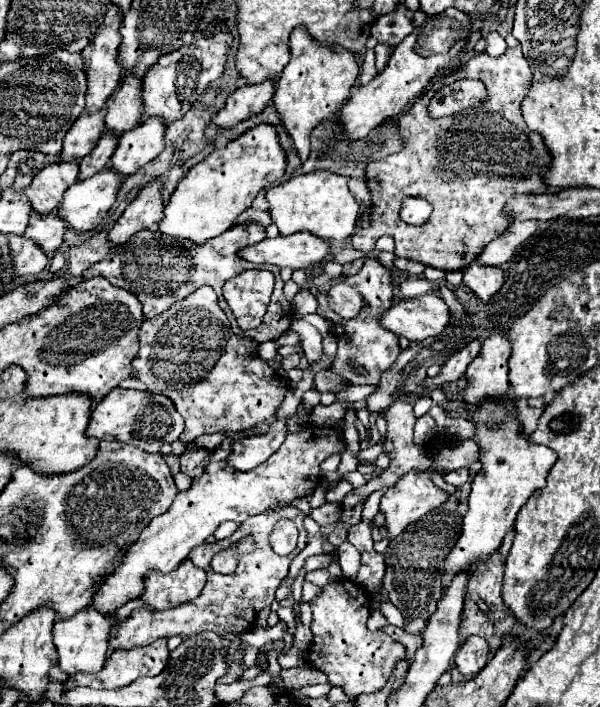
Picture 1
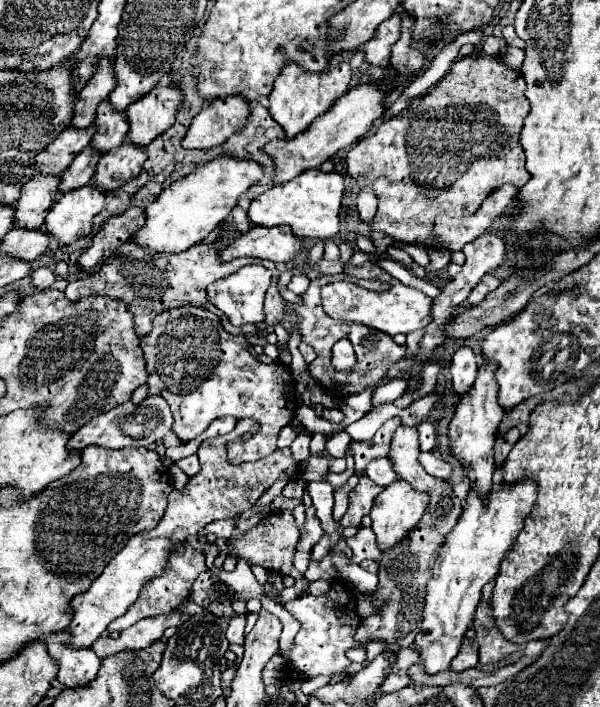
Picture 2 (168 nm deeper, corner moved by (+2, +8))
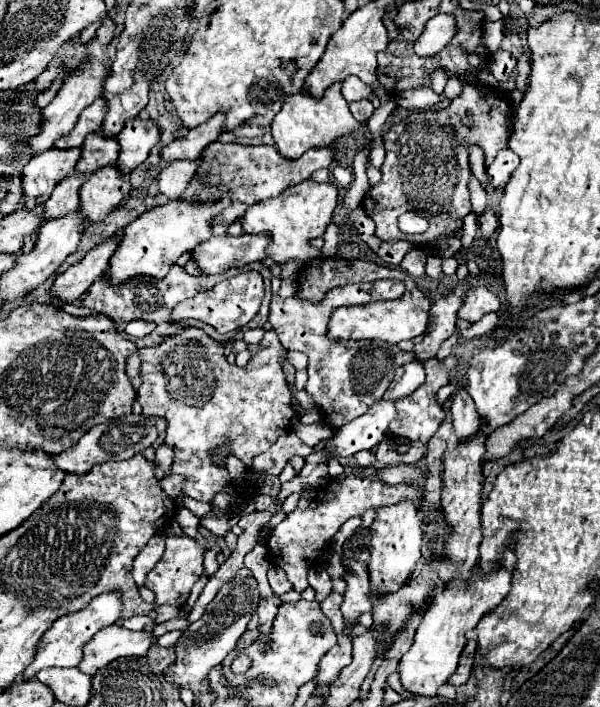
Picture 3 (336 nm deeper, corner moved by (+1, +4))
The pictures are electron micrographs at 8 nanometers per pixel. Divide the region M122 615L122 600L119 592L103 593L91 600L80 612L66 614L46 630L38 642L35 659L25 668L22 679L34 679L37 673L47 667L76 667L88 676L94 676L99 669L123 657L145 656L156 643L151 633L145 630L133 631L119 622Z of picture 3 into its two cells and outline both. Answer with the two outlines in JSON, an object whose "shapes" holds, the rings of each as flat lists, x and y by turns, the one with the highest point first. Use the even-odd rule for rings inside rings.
{"shapes":[[[119,592,103,593,91,600,87,607,81,609,80,612,66,614,51,625,49,630,46,630,46,635,38,642,35,659,25,668,22,679,34,679,37,673,47,667,72,668,79,665,83,659,83,645,90,642,97,634,103,630,119,622,122,615,122,600]],[[121,622,97,632,90,642,83,645,83,659,76,668,94,676,99,669,123,657,145,656,156,643,151,633,124,628]]]}

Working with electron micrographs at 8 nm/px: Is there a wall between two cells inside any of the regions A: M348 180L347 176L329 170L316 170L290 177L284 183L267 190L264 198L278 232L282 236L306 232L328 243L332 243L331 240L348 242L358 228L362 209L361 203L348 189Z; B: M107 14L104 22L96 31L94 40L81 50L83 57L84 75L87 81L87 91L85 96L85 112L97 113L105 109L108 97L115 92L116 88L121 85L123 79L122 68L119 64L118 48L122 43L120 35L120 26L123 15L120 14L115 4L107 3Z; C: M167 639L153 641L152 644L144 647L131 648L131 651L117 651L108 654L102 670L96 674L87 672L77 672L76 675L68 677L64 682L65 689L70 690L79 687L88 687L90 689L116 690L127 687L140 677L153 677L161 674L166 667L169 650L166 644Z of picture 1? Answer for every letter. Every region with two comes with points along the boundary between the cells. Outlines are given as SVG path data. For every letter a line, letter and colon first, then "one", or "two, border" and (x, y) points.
A: one
B: one
C: one

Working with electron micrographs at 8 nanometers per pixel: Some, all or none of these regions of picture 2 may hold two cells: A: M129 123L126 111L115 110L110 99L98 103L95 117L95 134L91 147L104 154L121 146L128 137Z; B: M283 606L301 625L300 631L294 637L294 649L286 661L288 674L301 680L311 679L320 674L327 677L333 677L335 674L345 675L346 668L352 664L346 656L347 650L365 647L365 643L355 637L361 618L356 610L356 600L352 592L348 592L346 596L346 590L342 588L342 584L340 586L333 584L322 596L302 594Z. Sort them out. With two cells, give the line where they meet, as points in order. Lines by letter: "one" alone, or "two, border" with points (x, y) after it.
A: one
B: one

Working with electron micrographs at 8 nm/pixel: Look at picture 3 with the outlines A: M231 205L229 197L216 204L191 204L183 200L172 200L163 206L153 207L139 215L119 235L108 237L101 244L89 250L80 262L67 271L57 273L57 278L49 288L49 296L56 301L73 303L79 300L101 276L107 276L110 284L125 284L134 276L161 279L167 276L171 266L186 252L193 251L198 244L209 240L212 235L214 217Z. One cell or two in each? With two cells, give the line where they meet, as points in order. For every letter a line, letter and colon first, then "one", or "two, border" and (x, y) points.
A: two, border (119, 235), (116, 247), (108, 258), (104, 275)

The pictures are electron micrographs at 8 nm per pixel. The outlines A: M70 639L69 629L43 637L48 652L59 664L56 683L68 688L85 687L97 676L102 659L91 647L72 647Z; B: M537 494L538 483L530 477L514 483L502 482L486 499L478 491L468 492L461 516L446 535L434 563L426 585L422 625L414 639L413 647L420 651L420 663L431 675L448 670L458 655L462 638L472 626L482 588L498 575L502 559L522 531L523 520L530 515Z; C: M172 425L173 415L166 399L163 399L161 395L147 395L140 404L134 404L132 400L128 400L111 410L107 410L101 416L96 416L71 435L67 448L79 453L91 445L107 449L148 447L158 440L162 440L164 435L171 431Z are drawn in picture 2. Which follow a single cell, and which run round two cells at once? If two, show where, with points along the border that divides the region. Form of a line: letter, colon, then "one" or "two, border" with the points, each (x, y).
A: one
B: one
C: one

